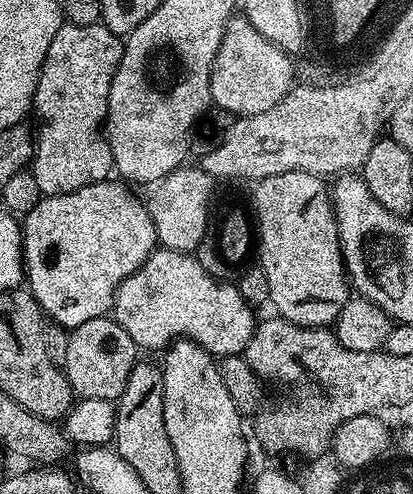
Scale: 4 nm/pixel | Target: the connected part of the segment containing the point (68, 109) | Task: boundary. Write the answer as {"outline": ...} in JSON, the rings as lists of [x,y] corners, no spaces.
{"outline":[[[100,21],[93,23],[92,25],[76,25],[75,23],[63,22],[62,27],[56,33],[56,37],[52,37],[52,45],[48,45],[48,57],[44,57],[44,65],[40,69],[40,77],[36,81],[36,89],[34,90],[34,106],[32,108],[33,118],[36,117],[40,122],[42,122],[42,124],[38,127],[38,131],[36,127],[36,142],[34,145],[32,170],[34,172],[34,176],[36,177],[36,185],[40,185],[43,196],[72,193],[73,191],[84,189],[84,185],[100,183],[111,178],[114,158],[112,157],[110,143],[106,139],[104,124],[106,121],[106,106],[108,105],[110,82],[116,73],[116,69],[120,65],[122,45],[123,40],[120,36],[109,31],[109,29],[107,29],[107,27],[105,27],[105,25]]]}

